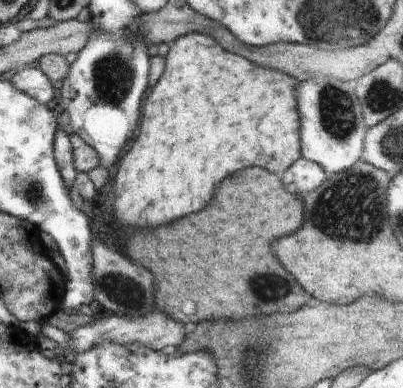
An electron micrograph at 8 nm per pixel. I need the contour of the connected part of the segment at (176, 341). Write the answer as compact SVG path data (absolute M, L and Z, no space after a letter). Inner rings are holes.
M152 313L152 315L146 315L146 317L134 317L134 319L128 319L128 317L118 316L115 314L108 314L107 317L101 317L94 320L90 325L82 325L80 327L71 327L68 336L68 349L75 358L88 351L92 345L96 345L98 341L112 341L112 343L118 343L118 345L130 345L134 343L140 343L144 347L150 349L165 351L167 348L175 349L186 339L186 333L189 329L189 325L184 325L174 319L170 319L166 314Z

